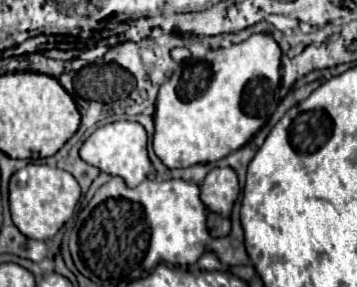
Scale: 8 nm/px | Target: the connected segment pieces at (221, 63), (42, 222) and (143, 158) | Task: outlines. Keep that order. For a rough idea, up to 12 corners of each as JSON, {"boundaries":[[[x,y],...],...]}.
{"boundaries":[[[254,33],[160,85],[170,169],[244,147],[280,99],[282,51]],[[32,165],[10,179],[10,213],[46,241],[72,217],[78,181]],[[134,121],[98,127],[80,157],[130,187],[152,163],[148,135]]]}

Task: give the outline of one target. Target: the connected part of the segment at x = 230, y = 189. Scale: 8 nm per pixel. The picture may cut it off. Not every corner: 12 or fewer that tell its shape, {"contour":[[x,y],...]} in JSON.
{"contour":[[216,167],[200,197],[210,211],[228,217],[238,199],[236,171]]}

